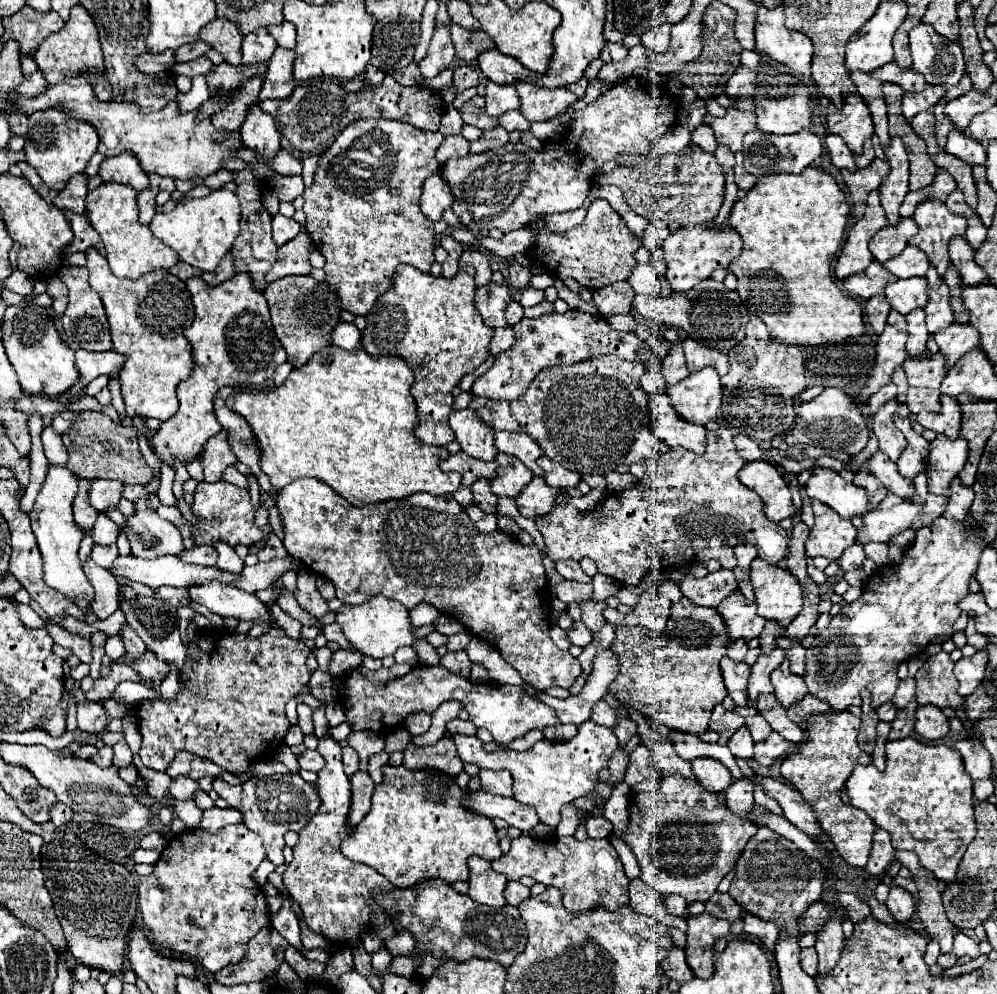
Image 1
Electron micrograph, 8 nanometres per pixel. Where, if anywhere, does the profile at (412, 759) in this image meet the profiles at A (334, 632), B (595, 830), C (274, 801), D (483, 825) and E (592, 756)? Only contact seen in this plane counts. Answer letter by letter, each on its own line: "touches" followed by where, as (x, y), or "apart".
A: apart
B: apart
C: apart
D: touches (429, 768)
E: touches (456, 749)

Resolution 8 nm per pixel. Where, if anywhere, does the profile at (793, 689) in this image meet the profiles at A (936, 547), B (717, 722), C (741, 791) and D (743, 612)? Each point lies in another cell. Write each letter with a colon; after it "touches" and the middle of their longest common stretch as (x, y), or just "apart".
A: touches (805, 684)
B: apart
C: apart
D: apart

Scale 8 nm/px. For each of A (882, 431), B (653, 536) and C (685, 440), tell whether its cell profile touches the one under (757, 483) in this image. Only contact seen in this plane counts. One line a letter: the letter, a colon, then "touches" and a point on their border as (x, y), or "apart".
A: apart
B: touches (755, 493)
C: apart

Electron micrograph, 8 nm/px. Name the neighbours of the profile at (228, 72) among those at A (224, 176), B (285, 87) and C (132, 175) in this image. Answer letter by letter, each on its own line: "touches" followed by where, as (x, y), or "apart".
A: apart
B: touches (266, 69)
C: apart

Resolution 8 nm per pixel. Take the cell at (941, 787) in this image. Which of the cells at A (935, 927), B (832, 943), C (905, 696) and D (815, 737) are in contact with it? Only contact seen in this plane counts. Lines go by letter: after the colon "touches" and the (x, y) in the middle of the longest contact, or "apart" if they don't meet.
A: touches (920, 863)
B: apart
C: apart
D: touches (866, 814)

